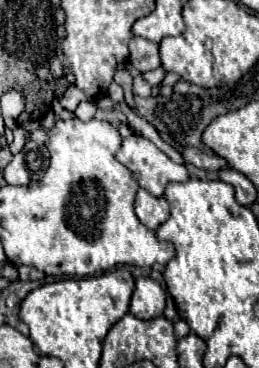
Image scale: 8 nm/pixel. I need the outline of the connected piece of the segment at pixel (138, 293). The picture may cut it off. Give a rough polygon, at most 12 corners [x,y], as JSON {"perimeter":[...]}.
{"perimeter":[[138,277],[130,313],[154,319],[164,313],[164,289],[152,277]]}

